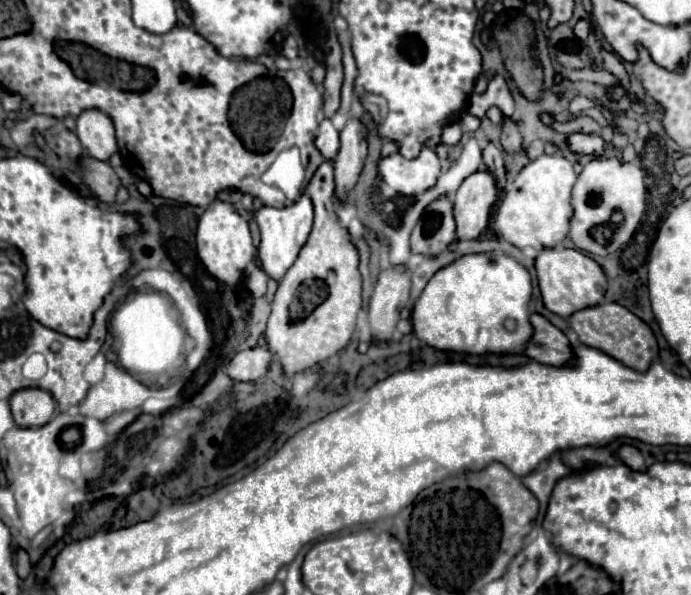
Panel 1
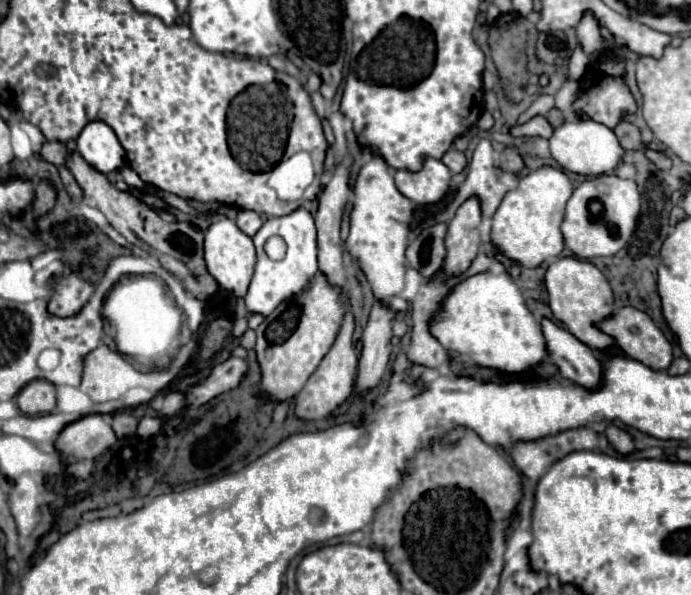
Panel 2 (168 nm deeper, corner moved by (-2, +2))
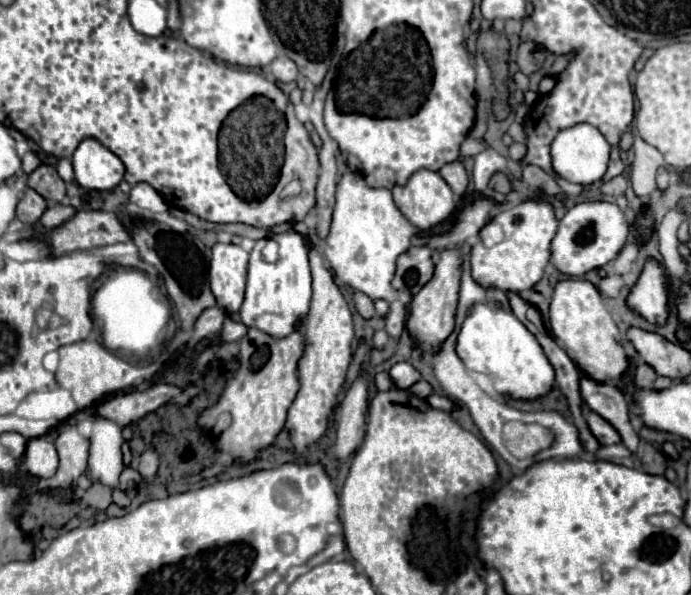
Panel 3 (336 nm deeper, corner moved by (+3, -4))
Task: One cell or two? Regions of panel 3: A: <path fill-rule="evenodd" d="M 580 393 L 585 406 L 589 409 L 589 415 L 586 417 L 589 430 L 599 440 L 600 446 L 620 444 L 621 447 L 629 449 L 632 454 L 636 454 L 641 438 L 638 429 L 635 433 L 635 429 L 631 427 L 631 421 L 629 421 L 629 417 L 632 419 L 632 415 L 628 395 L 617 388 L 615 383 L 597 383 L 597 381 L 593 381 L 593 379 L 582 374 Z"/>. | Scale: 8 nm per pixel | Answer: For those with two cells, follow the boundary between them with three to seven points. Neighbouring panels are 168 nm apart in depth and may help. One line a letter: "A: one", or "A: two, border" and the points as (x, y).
A: two, border (589, 410), (600, 414), (616, 430), (621, 444)

